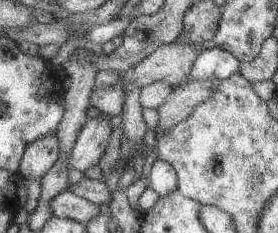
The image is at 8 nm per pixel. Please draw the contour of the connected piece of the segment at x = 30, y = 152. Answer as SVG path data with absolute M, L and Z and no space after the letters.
M54 133L41 136L27 145L19 166L19 174L27 179L42 178L58 160L59 138Z

